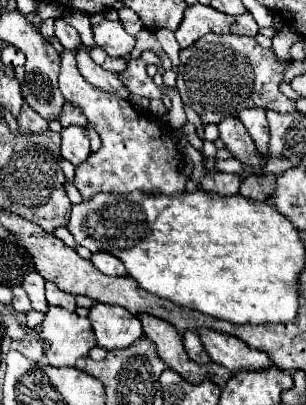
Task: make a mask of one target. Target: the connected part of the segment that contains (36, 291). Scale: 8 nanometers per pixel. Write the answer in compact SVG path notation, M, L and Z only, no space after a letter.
M29 273L23 279L23 289L29 295L29 301L35 311L47 313L47 301L45 301L45 279L39 277L39 273Z

